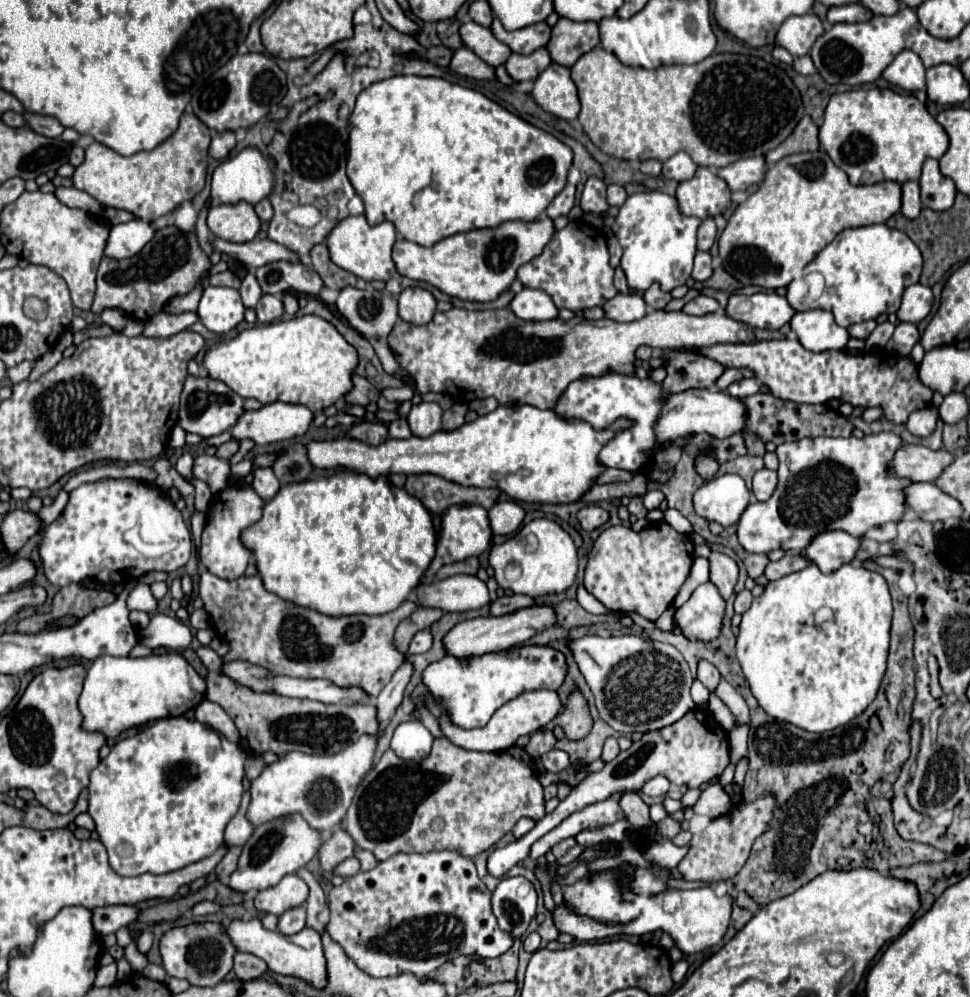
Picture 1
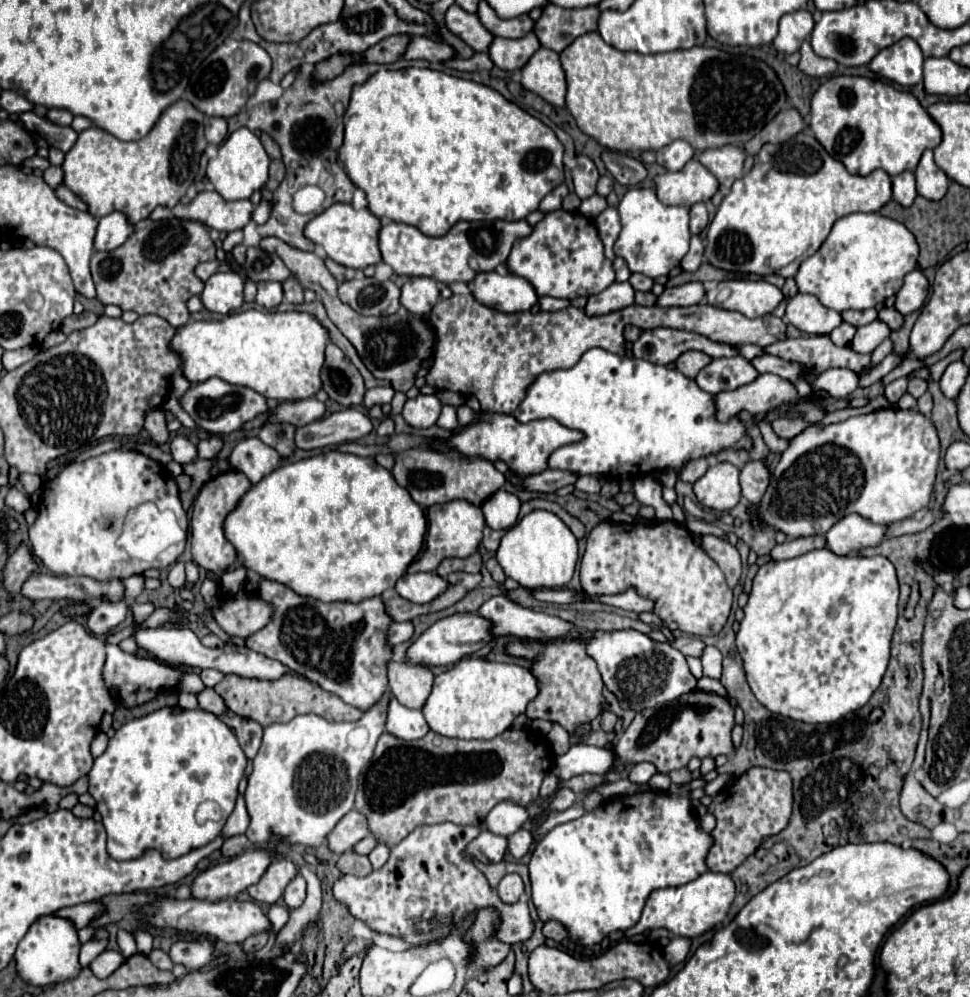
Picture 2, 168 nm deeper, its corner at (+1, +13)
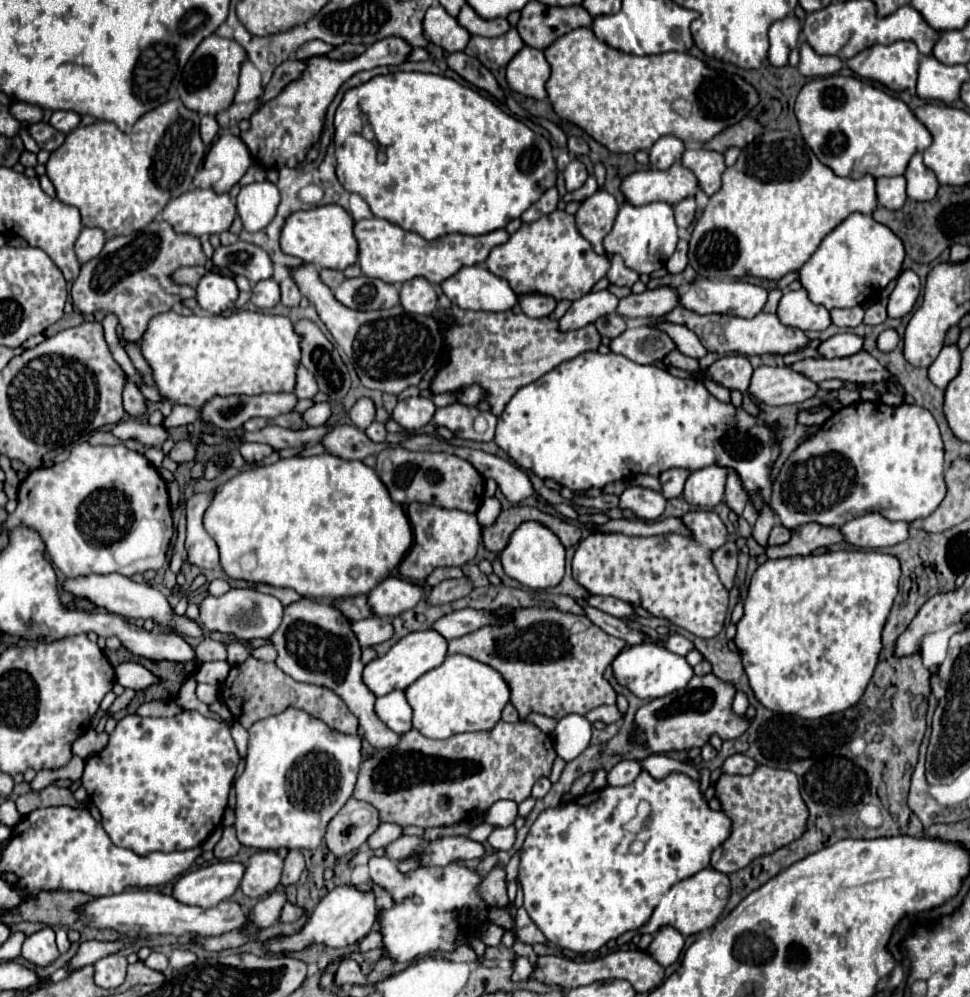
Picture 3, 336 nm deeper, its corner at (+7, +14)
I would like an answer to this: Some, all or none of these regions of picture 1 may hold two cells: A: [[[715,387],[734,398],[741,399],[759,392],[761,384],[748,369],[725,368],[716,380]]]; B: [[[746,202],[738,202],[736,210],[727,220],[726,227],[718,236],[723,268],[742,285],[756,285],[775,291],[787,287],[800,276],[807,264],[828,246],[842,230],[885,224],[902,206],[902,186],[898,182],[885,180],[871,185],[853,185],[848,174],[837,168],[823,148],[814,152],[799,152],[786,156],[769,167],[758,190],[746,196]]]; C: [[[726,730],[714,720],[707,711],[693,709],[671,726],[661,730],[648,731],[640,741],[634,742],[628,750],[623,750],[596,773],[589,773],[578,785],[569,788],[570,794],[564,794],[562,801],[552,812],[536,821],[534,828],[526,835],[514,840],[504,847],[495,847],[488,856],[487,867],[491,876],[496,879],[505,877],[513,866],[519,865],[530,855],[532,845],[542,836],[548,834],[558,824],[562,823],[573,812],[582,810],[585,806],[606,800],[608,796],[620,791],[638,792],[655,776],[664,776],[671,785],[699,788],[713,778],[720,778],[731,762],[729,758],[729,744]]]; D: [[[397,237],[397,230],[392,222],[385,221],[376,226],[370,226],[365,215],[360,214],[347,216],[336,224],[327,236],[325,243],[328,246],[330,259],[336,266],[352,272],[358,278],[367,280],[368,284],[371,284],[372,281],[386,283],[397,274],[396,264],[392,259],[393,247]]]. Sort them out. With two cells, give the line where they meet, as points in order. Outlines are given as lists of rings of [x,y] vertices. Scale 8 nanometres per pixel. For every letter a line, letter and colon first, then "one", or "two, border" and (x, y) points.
A: two, border (752, 377), (743, 377), (734, 381), (726, 389), (727, 392)
B: one
C: one
D: one

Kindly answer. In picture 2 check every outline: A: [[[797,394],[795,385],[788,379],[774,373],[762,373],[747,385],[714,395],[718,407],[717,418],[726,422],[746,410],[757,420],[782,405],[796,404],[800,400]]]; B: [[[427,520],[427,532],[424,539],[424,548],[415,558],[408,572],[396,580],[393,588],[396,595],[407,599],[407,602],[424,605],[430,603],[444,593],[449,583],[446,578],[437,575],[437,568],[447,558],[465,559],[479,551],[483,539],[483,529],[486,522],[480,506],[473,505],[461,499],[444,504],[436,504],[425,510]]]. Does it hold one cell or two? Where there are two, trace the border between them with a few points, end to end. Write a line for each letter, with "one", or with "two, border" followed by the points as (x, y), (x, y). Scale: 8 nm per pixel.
A: one
B: two, border (407, 572), (421, 571), (435, 572)

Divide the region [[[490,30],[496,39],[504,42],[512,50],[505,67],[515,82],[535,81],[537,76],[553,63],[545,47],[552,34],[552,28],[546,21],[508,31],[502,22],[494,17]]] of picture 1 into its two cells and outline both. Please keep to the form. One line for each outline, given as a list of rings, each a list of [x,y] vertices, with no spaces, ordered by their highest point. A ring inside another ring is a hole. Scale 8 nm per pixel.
[[[494,17],[490,30],[496,39],[510,47],[512,53],[520,55],[532,54],[538,48],[545,48],[552,34],[552,28],[546,21],[531,24],[527,28],[508,31],[496,17]]]
[[[538,48],[528,55],[512,53],[506,61],[506,70],[515,82],[535,81],[549,64],[552,64],[548,49]]]

